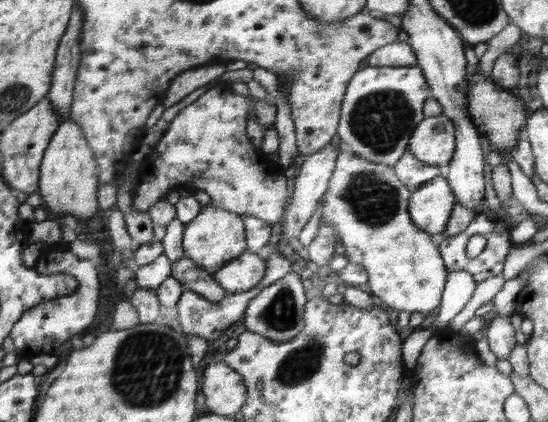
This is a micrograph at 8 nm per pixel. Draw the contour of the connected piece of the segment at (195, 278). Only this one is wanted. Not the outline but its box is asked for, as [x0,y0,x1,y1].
[171,255,227,301]

